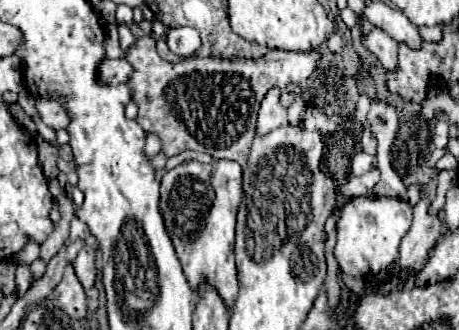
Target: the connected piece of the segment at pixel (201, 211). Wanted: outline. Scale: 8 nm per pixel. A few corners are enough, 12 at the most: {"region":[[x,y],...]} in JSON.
{"region":[[187,160],[159,210],[193,292],[233,310],[243,168]]}

